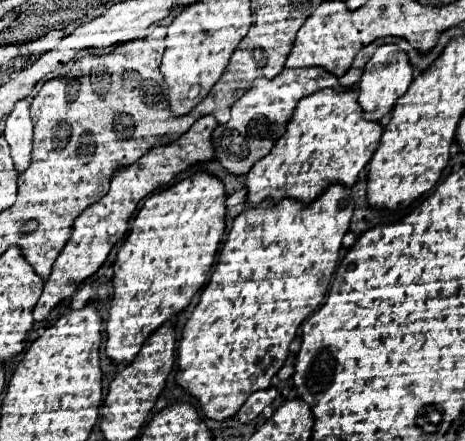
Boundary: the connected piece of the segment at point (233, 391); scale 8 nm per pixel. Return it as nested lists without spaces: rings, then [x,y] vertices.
[[[333,184],[329,186],[311,206],[301,206],[301,202],[297,200],[281,200],[279,204],[273,204],[273,202],[261,202],[261,206],[257,208],[247,208],[243,214],[239,214],[235,220],[233,220],[233,228],[219,252],[219,260],[215,264],[215,270],[211,274],[211,280],[209,284],[203,288],[201,292],[201,300],[199,304],[195,306],[191,318],[187,320],[185,328],[183,328],[183,334],[181,334],[181,342],[179,342],[179,348],[177,348],[177,362],[179,362],[179,372],[175,374],[175,382],[187,390],[201,406],[203,414],[211,420],[227,420],[227,418],[233,418],[237,414],[237,410],[245,404],[245,398],[249,398],[249,394],[257,392],[257,390],[267,390],[271,386],[271,378],[281,370],[287,354],[289,354],[289,344],[293,342],[295,334],[297,334],[297,328],[301,326],[301,322],[313,314],[327,290],[329,290],[329,284],[333,280],[333,272],[337,268],[337,260],[339,260],[339,250],[341,250],[341,240],[343,236],[347,234],[349,230],[349,220],[353,216],[353,200],[351,200],[351,194],[349,194],[349,188],[345,186],[339,186],[339,184]]]

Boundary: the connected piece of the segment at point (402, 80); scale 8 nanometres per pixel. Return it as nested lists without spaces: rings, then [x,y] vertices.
[[[383,44],[377,48],[375,56],[367,62],[363,78],[359,82],[359,98],[357,102],[363,108],[363,118],[371,122],[379,122],[385,114],[389,114],[397,102],[399,96],[405,94],[413,80],[413,70],[409,64],[409,58],[403,50],[399,50],[397,44]]]

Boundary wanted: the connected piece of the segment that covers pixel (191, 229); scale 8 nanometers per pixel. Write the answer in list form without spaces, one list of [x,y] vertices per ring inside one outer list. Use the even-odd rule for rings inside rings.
[[[195,172],[193,178],[185,178],[161,192],[151,194],[143,208],[137,212],[131,230],[121,244],[115,260],[113,276],[113,300],[107,318],[107,344],[105,354],[115,364],[129,364],[141,350],[143,342],[175,314],[185,310],[197,290],[201,290],[215,264],[219,242],[225,234],[225,186],[219,178],[207,172]]]

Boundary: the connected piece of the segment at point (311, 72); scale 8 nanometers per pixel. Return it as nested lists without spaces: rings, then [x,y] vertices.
[[[285,68],[277,78],[267,80],[267,78],[257,78],[231,108],[231,120],[225,126],[219,126],[213,132],[213,146],[217,160],[223,164],[225,170],[229,170],[235,176],[243,176],[251,170],[251,166],[267,156],[275,142],[285,134],[287,122],[293,116],[293,110],[297,108],[297,102],[309,94],[315,94],[319,90],[333,88],[343,92],[337,76],[329,74],[329,70],[321,68],[297,68],[289,70]]]

